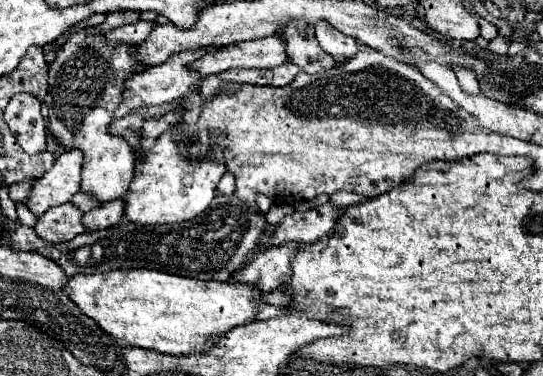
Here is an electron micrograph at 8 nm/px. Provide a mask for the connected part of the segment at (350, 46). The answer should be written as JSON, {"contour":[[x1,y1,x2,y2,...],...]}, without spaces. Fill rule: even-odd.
{"contour":[[318,23,316,27,316,41,320,47,330,53,338,61,348,61,358,53,358,41,352,37,334,31,334,27,326,27,326,23]]}

